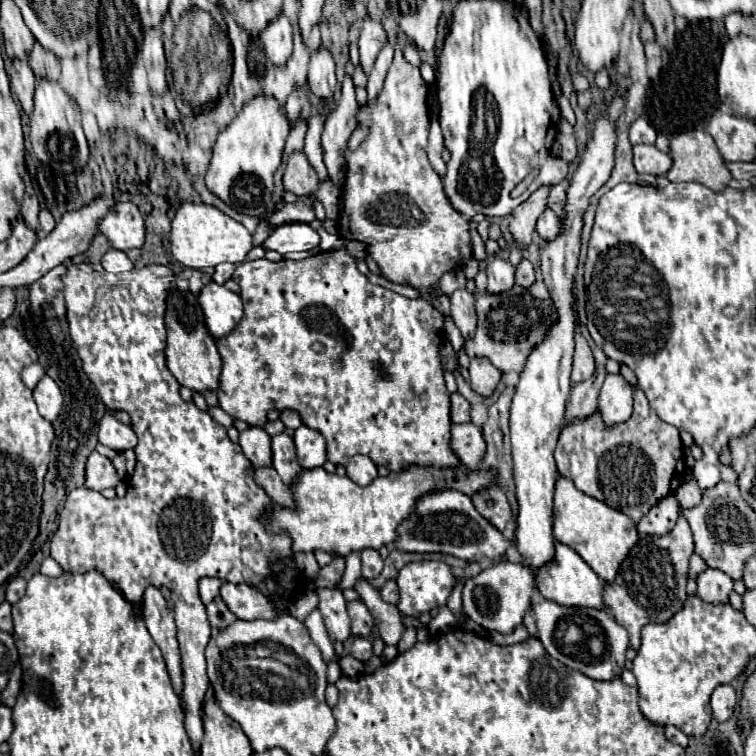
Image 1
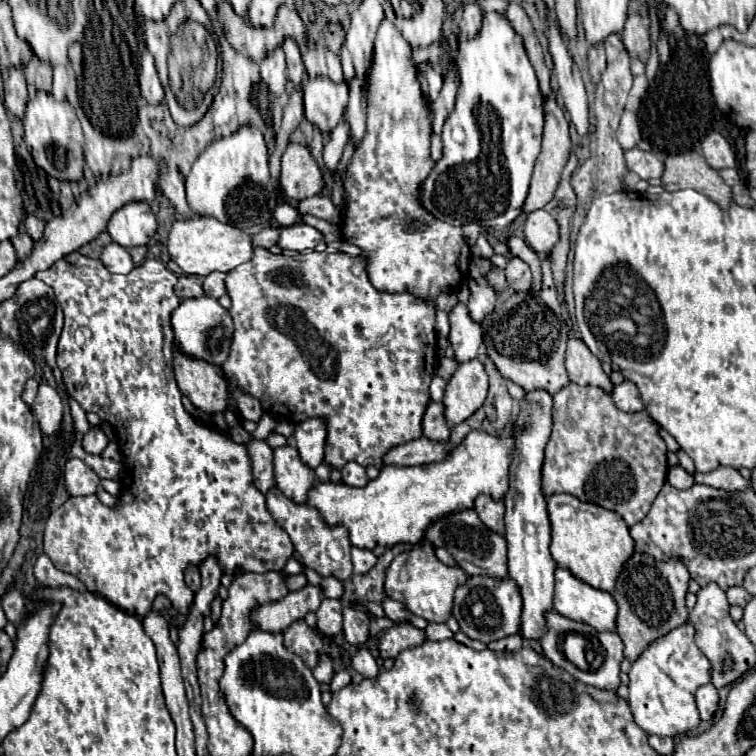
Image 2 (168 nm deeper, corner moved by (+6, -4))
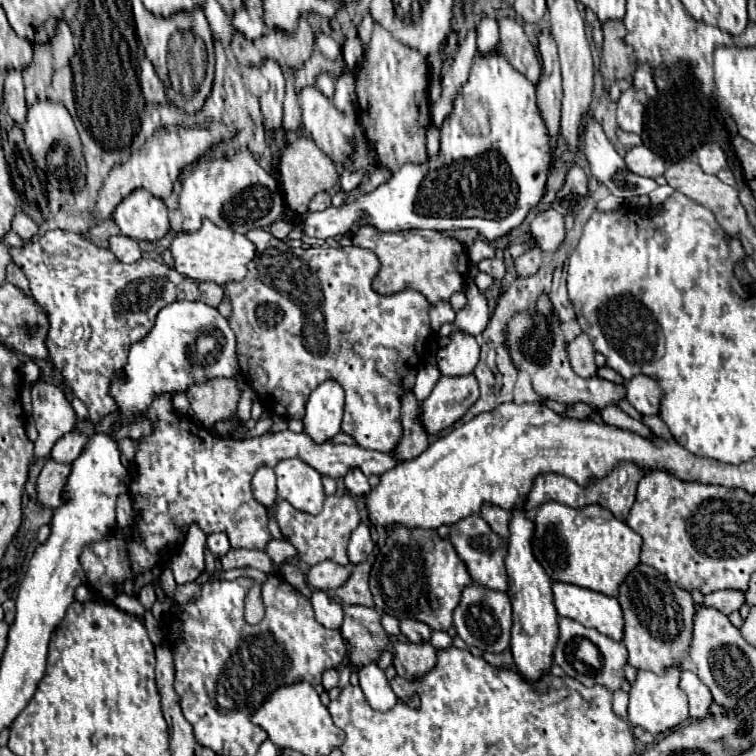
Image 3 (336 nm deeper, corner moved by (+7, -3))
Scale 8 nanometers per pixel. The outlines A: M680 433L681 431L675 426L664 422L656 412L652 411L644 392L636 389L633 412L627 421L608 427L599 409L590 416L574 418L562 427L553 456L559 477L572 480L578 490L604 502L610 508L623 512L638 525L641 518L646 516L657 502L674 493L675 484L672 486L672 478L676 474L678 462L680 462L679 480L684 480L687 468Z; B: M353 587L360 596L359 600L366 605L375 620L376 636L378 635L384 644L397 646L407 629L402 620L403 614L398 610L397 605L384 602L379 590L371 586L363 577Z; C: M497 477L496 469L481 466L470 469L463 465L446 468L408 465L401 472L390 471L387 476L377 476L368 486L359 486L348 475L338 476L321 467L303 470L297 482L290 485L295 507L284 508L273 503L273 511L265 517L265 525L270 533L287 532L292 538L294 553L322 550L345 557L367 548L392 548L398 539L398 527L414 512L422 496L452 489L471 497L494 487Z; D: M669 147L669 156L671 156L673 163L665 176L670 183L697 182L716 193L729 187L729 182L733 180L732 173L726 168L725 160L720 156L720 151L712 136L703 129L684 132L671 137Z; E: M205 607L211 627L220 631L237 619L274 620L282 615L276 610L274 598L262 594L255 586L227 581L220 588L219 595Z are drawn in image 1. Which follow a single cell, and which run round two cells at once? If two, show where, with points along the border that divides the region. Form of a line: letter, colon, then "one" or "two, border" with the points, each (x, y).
A: one
B: one
C: one
D: one
E: two, border (219, 595), (223, 603), (237, 618)

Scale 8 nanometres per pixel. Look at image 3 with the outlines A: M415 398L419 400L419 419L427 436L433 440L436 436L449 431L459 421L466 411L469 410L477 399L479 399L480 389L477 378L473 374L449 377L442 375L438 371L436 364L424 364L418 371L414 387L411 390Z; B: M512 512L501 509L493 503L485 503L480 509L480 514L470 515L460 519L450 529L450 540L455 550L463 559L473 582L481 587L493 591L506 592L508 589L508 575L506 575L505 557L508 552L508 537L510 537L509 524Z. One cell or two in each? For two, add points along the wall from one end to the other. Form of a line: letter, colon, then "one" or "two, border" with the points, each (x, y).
A: two, border (442, 376), (434, 383), (430, 393), (420, 402)
B: two, border (480, 514), (493, 531), (507, 540)

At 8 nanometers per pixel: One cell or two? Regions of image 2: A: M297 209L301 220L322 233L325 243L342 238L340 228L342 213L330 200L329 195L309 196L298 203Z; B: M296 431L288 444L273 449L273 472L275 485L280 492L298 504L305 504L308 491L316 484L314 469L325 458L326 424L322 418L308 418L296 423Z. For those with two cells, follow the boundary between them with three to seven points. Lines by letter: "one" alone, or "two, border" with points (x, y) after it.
A: two, border (302, 218), (306, 215), (320, 217), (339, 226)
B: two, border (291, 441), (299, 457), (313, 469)

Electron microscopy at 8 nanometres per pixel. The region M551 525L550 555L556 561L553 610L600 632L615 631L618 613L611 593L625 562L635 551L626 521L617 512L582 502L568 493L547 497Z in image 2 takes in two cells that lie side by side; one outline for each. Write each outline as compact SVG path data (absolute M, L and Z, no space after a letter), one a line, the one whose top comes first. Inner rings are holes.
M568 493L547 497L547 511L552 537L549 550L557 566L570 570L576 578L598 590L612 593L625 562L635 551L626 521L617 512L582 502Z
M557 566L555 571L553 610L570 620L588 624L600 632L615 631L616 628L618 608L611 593L586 584L583 580L576 578L570 570L561 566Z

